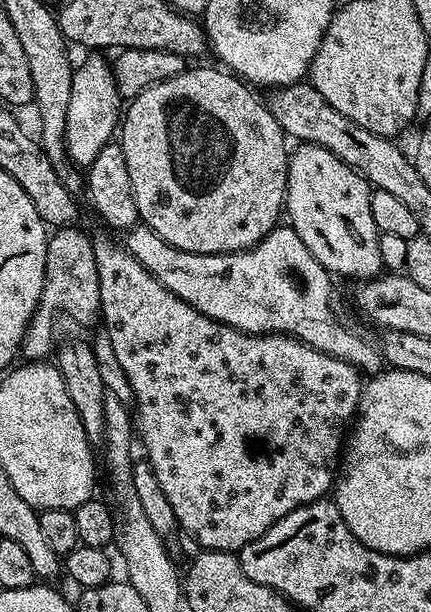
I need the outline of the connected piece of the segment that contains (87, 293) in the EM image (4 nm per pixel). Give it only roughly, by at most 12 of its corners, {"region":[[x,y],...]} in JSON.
{"region":[[78,226],[49,238],[44,289],[21,341],[26,360],[54,352],[63,315],[100,316],[92,238]]}

